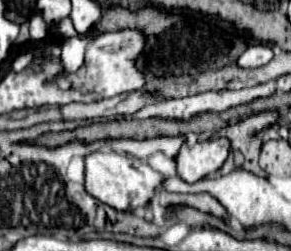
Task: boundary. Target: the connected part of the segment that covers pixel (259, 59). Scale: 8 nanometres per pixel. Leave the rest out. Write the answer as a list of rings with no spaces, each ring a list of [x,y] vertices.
[[[252,45],[248,47],[236,61],[236,65],[266,65],[274,57],[270,45]]]

